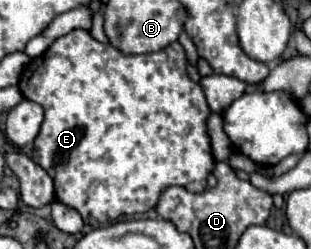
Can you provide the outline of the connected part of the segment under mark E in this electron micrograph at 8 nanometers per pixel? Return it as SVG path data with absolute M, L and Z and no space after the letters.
M72 29L72 33L66 33L64 37L58 37L48 51L42 57L36 57L30 61L30 65L24 69L22 79L18 83L22 95L34 103L40 103L40 107L44 109L44 125L34 141L34 155L32 161L36 161L36 165L40 165L54 181L54 197L56 201L74 207L86 225L98 227L98 223L110 223L116 221L122 215L134 215L134 213L146 213L150 209L154 209L160 201L160 193L172 185L180 185L184 189L188 189L190 193L204 193L204 189L208 189L206 185L206 177L208 173L212 173L214 169L214 157L212 157L212 149L210 149L210 137L206 131L206 121L210 117L210 109L204 97L204 91L200 89L198 83L194 83L188 77L186 71L186 55L184 49L178 41L174 41L172 45L168 45L166 49L158 51L158 53L148 53L148 55L122 55L118 49L114 49L108 43L100 43L96 41L86 29Z

